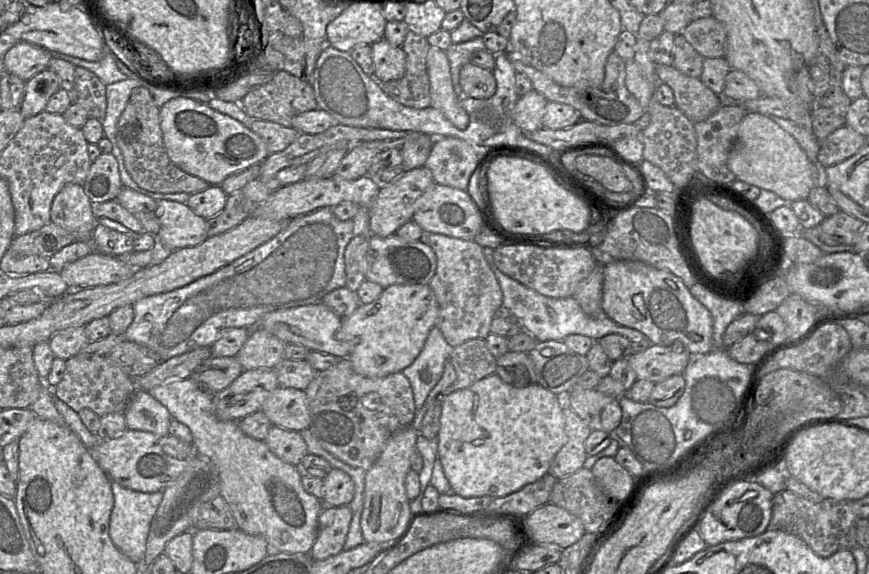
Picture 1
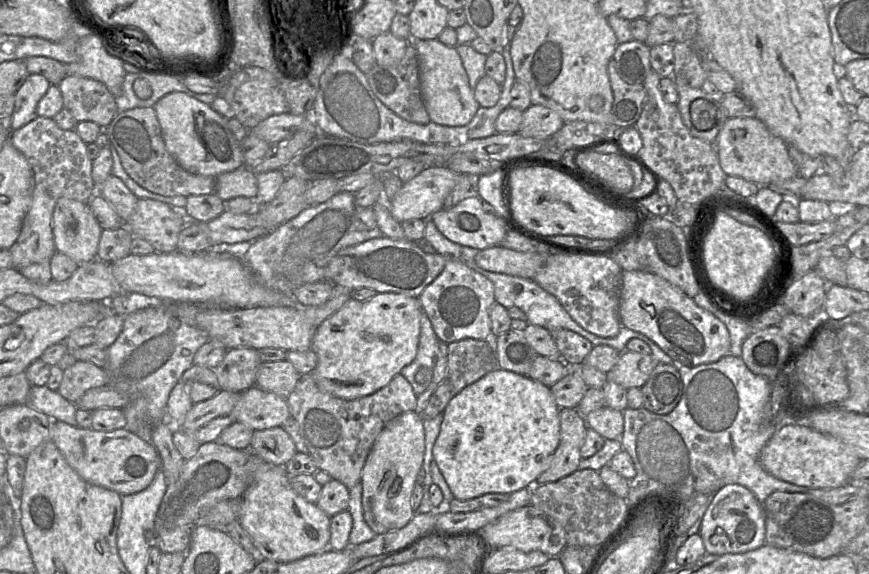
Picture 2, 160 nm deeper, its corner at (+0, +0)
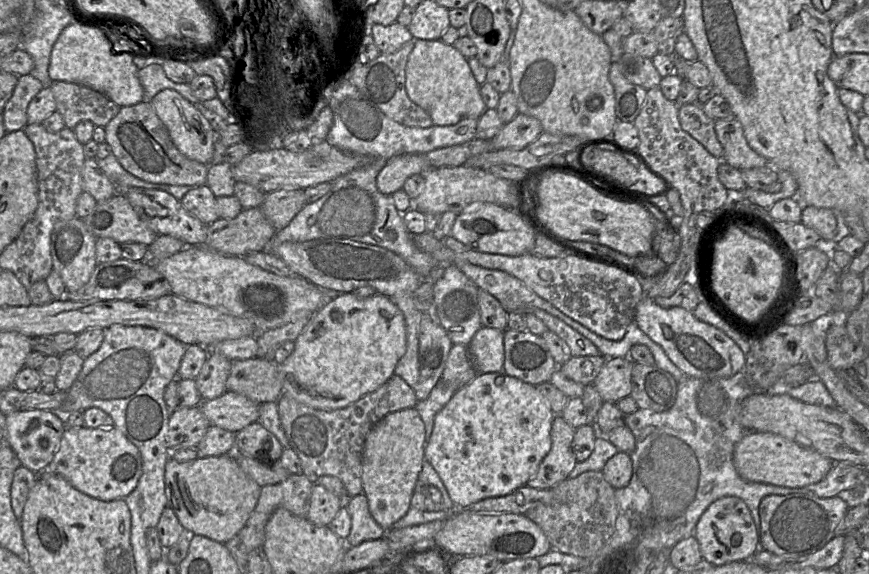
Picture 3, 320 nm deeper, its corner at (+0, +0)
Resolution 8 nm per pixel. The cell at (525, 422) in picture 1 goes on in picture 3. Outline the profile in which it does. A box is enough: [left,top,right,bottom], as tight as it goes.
[424,370,555,508]

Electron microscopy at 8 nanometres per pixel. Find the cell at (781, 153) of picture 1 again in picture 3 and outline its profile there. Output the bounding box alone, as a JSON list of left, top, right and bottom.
[715,117,769,170]

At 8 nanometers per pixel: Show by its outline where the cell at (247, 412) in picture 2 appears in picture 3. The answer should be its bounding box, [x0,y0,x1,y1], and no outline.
[199,391,259,434]

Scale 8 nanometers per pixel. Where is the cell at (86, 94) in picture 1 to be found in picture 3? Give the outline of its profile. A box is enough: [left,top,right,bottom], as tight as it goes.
[51,81,121,130]

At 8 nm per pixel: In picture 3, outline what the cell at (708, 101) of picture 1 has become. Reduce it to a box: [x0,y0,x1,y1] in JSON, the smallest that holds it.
[679,102,723,159]

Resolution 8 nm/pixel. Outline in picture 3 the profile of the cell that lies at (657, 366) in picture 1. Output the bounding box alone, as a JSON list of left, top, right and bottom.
[591,357,633,403]

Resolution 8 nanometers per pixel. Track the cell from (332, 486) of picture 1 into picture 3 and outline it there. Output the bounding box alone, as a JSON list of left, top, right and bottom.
[306,483,344,526]

